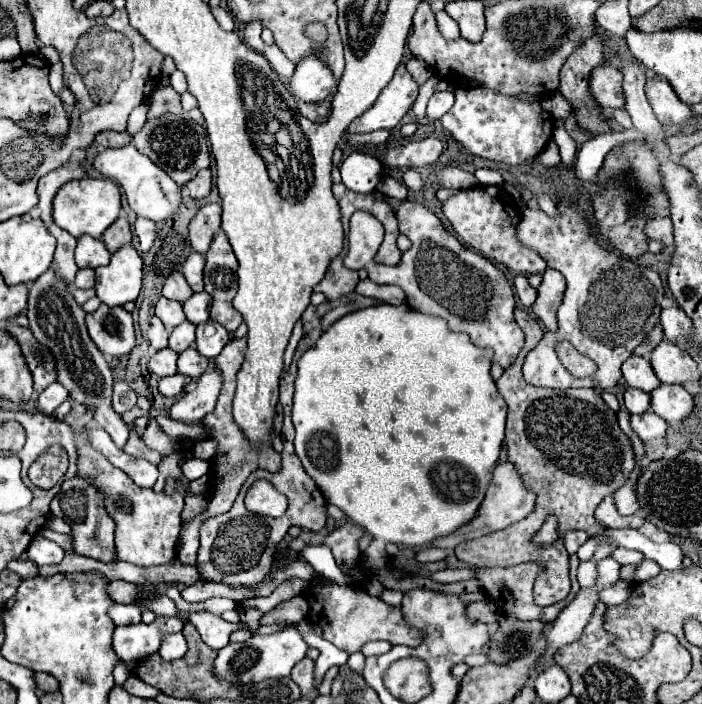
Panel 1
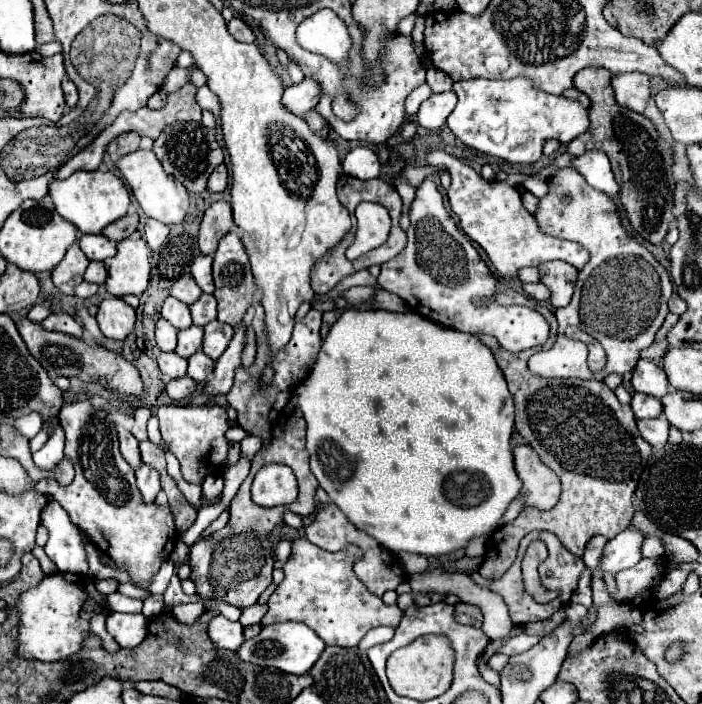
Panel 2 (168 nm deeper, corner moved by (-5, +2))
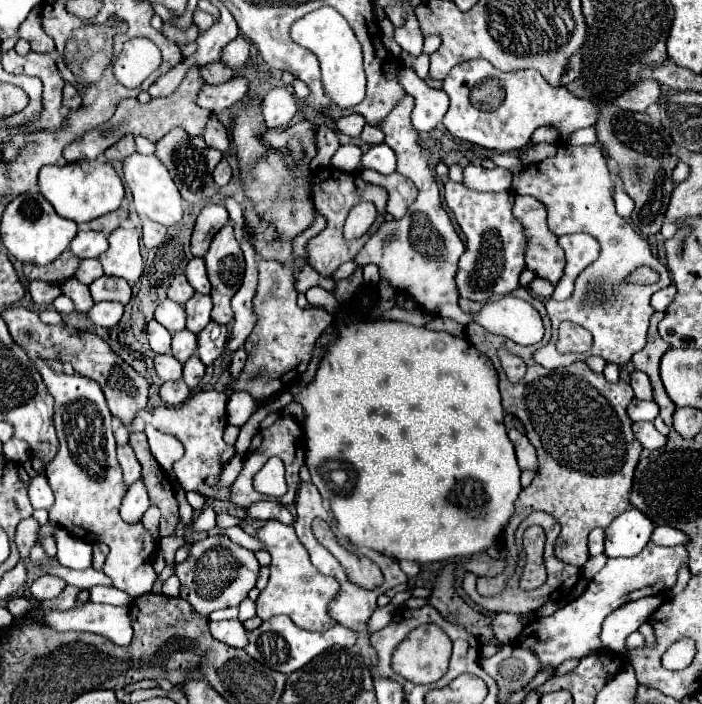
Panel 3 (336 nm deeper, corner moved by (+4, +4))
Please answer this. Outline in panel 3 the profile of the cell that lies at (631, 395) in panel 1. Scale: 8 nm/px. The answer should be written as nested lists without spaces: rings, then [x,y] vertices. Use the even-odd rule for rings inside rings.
[[[634,398],[634,400],[630,402],[630,406],[628,406],[628,416],[630,416],[634,422],[638,422],[638,420],[648,420],[648,422],[652,422],[652,420],[658,416],[658,404],[656,404],[654,400],[644,402],[644,400]]]

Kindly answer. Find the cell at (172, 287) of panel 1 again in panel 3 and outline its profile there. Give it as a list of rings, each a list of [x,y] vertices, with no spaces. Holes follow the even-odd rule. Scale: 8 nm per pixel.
[[[184,274],[176,276],[172,280],[170,288],[168,288],[168,298],[174,300],[174,302],[178,302],[178,304],[184,304],[192,294],[194,294],[194,288],[188,284],[188,280],[186,280]]]

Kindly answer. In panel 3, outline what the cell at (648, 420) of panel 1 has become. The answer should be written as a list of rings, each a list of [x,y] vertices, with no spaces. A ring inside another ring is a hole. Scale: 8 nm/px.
[[[634,422],[632,424],[636,440],[646,448],[646,450],[658,450],[666,444],[666,436],[662,436],[652,422]]]

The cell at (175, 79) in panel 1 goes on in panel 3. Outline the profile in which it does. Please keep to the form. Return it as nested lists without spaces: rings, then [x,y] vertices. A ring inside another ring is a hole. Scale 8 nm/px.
[[[221,62],[210,63],[200,69],[205,84],[217,85],[227,82],[233,77],[232,70],[226,68]]]

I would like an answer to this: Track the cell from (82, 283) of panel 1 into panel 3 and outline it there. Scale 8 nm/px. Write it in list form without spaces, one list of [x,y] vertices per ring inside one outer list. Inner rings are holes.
[[[82,260],[74,276],[76,276],[82,284],[88,286],[88,284],[92,284],[94,280],[98,280],[102,274],[104,274],[104,272],[102,272],[98,260]]]

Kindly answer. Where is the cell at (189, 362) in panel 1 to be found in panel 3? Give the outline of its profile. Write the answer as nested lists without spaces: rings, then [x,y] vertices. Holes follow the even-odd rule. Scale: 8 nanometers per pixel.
[[[194,354],[194,356],[190,356],[188,362],[184,364],[184,368],[182,368],[182,378],[184,378],[184,382],[186,382],[190,388],[194,388],[194,386],[202,380],[204,370],[206,370],[206,366],[204,366],[204,364],[200,362],[200,358]]]

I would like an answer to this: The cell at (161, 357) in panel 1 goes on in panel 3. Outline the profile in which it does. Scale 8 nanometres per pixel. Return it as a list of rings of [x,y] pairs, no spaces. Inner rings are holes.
[[[158,354],[154,358],[154,368],[162,380],[178,380],[182,376],[182,364],[170,354]]]

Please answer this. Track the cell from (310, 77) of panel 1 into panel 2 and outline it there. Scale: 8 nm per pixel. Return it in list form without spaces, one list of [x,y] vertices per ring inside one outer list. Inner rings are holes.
[[[305,78],[301,84],[293,84],[293,86],[285,88],[281,104],[291,114],[305,116],[309,110],[313,110],[317,106],[319,96],[321,96],[319,84],[313,82],[313,80],[309,80],[309,78]]]

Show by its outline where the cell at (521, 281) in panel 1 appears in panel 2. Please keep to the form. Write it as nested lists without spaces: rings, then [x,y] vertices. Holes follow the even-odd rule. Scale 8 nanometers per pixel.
[[[543,282],[523,284],[523,288],[525,288],[525,292],[527,292],[531,298],[535,298],[537,302],[549,302],[549,298],[551,298],[551,290],[549,290]]]

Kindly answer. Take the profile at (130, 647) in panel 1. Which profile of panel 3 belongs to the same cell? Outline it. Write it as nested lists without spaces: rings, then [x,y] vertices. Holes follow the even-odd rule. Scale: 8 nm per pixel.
[[[86,602],[68,612],[52,610],[44,620],[58,632],[92,632],[108,638],[116,646],[128,646],[132,642],[132,620],[128,608]]]

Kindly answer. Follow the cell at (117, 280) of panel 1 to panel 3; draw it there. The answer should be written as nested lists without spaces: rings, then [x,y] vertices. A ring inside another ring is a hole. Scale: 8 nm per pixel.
[[[118,228],[108,238],[110,248],[98,256],[104,276],[124,278],[128,284],[140,280],[144,272],[144,260],[140,256],[140,230]]]

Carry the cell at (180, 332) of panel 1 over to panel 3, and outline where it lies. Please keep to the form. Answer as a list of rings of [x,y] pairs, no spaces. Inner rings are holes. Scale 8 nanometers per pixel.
[[[180,330],[172,334],[172,356],[178,362],[186,362],[192,354],[196,352],[196,334],[192,334],[190,330]]]

